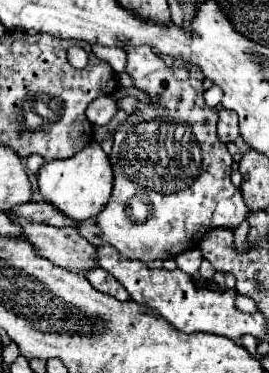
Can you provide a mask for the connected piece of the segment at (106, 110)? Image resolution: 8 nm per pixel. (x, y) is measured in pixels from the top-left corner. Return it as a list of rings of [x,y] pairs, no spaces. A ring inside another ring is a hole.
[[[98,96],[94,98],[88,108],[86,108],[86,118],[94,124],[94,126],[104,126],[106,122],[112,120],[112,116],[116,114],[116,100],[110,96]]]

